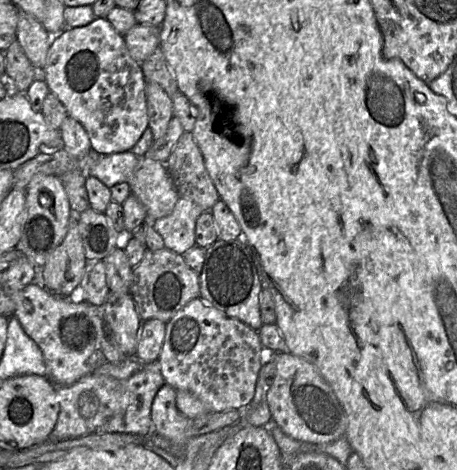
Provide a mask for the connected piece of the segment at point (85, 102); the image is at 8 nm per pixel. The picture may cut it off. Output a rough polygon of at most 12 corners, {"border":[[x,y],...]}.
{"border":[[106,18],[52,35],[44,78],[98,155],[148,128],[146,79]]}

